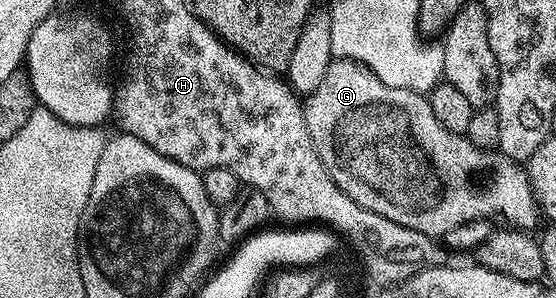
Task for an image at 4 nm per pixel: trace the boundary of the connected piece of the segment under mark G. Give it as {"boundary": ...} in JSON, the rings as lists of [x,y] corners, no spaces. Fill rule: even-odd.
{"boundary":[[[333,59],[326,69],[326,74],[323,75],[322,82],[315,87],[313,93],[308,94],[303,108],[305,111],[307,131],[311,135],[313,146],[319,155],[319,159],[327,167],[327,171],[331,175],[333,182],[335,182],[360,209],[375,211],[379,215],[383,215],[387,219],[391,219],[403,227],[411,227],[415,231],[419,231],[434,239],[444,238],[445,234],[453,229],[461,228],[461,226],[465,225],[468,221],[488,218],[490,216],[488,213],[498,213],[499,216],[506,217],[506,219],[509,220],[506,222],[513,227],[528,226],[528,221],[533,221],[537,217],[536,211],[538,212],[538,210],[534,208],[535,202],[533,199],[533,192],[529,190],[529,177],[525,174],[524,168],[522,168],[518,162],[512,161],[510,157],[505,156],[505,154],[500,151],[486,151],[480,149],[478,145],[471,143],[469,138],[463,133],[447,131],[447,127],[443,127],[443,123],[439,123],[439,119],[435,119],[435,111],[431,111],[431,103],[426,94],[407,91],[399,87],[387,87],[387,83],[383,83],[383,79],[379,79],[379,75],[375,75],[368,66],[361,64],[360,61],[352,59]]]}

